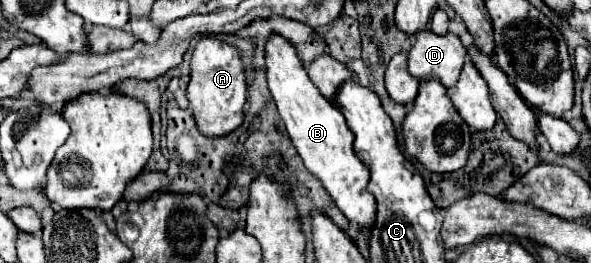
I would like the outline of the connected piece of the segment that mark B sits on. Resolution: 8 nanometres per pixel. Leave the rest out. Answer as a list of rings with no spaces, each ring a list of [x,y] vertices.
[[[272,33],[264,47],[264,59],[272,99],[306,169],[322,181],[324,189],[332,195],[336,207],[346,215],[346,219],[356,221],[360,229],[370,227],[376,215],[376,199],[368,191],[368,169],[354,155],[354,135],[348,129],[344,115],[320,95],[314,83],[310,83],[296,47],[286,37]]]

